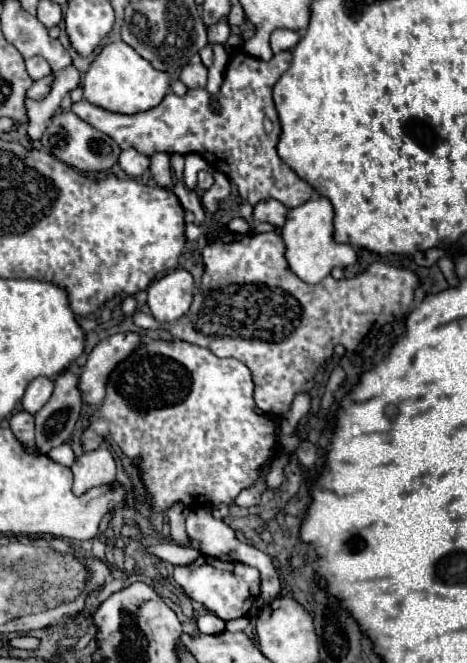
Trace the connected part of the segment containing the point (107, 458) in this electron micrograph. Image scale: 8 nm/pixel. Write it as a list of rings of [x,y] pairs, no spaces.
[[[99,448],[91,454],[79,456],[71,470],[75,476],[73,492],[77,496],[95,486],[109,486],[115,482],[115,458],[107,448]]]

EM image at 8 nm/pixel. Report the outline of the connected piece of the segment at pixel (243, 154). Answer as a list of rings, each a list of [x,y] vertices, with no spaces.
[[[283,51],[269,61],[250,55],[240,64],[237,60],[231,60],[225,68],[223,84],[217,94],[219,112],[211,110],[211,102],[199,102],[199,88],[187,90],[183,96],[169,92],[159,106],[137,114],[109,112],[87,100],[75,102],[71,110],[75,110],[75,114],[79,114],[79,118],[83,118],[87,124],[115,138],[123,150],[135,146],[147,156],[155,152],[183,156],[195,152],[203,156],[211,168],[223,172],[231,182],[235,182],[241,198],[245,198],[251,206],[259,204],[261,200],[275,198],[287,208],[295,208],[315,198],[317,192],[305,180],[301,180],[277,154],[281,124],[271,92],[275,82],[289,68],[292,58],[291,52]]]

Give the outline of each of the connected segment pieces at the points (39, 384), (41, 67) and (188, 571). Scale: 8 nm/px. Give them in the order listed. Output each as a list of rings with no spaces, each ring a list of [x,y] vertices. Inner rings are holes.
[[[35,378],[27,386],[21,404],[29,414],[35,414],[37,410],[43,408],[43,404],[51,398],[51,394],[53,394],[53,380],[51,378]]]
[[[33,56],[33,58],[25,60],[25,64],[27,64],[27,72],[29,72],[29,76],[33,80],[39,80],[39,78],[43,78],[43,76],[47,76],[51,72],[47,60],[39,58],[39,56]]]
[[[199,556],[193,564],[175,568],[175,582],[185,590],[187,596],[201,602],[209,612],[213,612],[221,620],[229,622],[233,618],[245,616],[249,612],[249,608],[253,606],[253,600],[259,596],[259,572],[245,564],[239,564],[237,570],[239,570],[239,574],[235,576],[233,562]]]

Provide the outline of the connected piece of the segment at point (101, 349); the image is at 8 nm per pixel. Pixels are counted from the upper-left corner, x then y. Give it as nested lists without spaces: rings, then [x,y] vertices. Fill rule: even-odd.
[[[135,332],[115,334],[101,340],[89,354],[87,364],[79,374],[79,392],[81,400],[91,406],[99,406],[103,400],[103,386],[107,382],[107,374],[115,362],[121,362],[139,346],[139,336]]]

